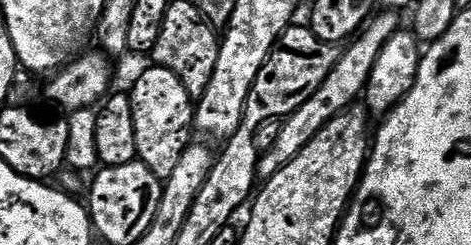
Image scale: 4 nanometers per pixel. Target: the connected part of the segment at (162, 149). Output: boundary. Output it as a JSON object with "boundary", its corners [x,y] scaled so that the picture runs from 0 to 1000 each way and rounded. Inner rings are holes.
{"boundary":[[[335,273],[318,278],[308,286],[289,322],[287,351],[274,363],[278,433],[282,437],[287,620],[293,653],[301,657],[308,682],[316,682],[316,698],[325,698],[325,714],[352,731],[359,714],[367,714],[367,694],[384,653],[384,633],[397,612],[399,588],[408,571],[416,416],[401,388],[401,371],[393,371],[393,339],[384,339],[384,322],[376,322],[376,306],[367,306],[367,290]]]}

